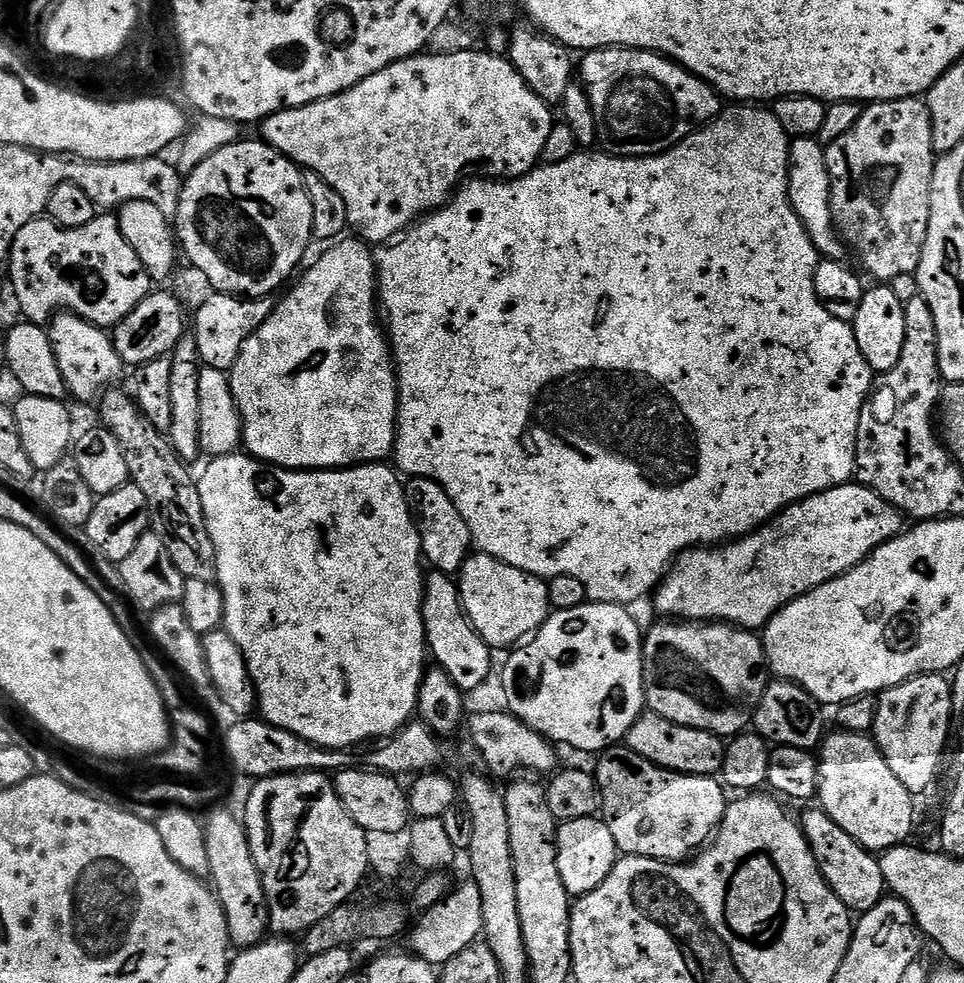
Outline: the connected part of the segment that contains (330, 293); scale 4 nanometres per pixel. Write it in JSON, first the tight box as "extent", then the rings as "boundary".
{"extent":[230,238,400,470],"boundary":[[[359,238],[348,239],[341,239],[339,242],[325,247],[328,249],[308,269],[306,269],[307,267],[303,269],[304,277],[296,285],[293,283],[283,293],[285,296],[281,298],[280,304],[278,300],[271,314],[266,318],[266,322],[262,322],[262,326],[258,326],[258,330],[254,330],[254,334],[250,334],[250,338],[246,338],[236,359],[236,364],[230,370],[232,394],[242,421],[243,447],[246,449],[247,455],[254,456],[266,464],[275,464],[277,468],[339,470],[361,464],[374,464],[387,461],[393,455],[396,446],[396,407],[400,389],[396,382],[396,366],[392,359],[390,341],[381,321],[380,324],[376,321],[376,312],[378,316],[378,277],[374,252],[365,241]]]}

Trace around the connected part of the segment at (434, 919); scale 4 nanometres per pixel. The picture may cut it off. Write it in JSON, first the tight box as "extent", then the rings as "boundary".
{"extent":[411,879,484,966],"boundary":[[[465,879],[465,884],[454,887],[436,905],[430,906],[419,917],[417,924],[412,928],[412,952],[411,955],[417,960],[424,960],[433,966],[442,966],[454,958],[454,954],[462,954],[471,944],[481,939],[484,923],[482,922],[482,896],[478,894],[478,886],[475,880]]]}

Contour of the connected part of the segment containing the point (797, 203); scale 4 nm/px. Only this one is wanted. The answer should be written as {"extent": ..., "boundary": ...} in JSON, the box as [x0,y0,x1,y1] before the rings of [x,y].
{"extent":[788,138,846,259],"boundary":[[[796,138],[788,146],[788,201],[821,257],[845,259],[846,245],[832,222],[830,174],[826,170],[825,145],[816,138]]]}

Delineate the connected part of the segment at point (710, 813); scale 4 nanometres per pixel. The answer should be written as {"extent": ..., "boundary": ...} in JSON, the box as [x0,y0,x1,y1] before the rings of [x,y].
{"extent":[594,746,726,862],"boundary":[[[613,746],[599,753],[597,760],[594,775],[600,790],[599,807],[605,826],[614,834],[617,853],[683,862],[716,835],[726,807],[726,788],[719,779],[667,772],[627,746]]]}

